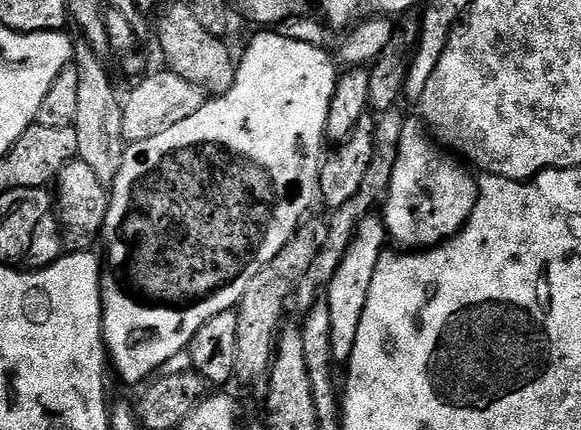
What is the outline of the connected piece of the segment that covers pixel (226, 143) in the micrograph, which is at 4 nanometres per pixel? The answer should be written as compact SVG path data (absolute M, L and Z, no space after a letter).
M259 32L259 35L247 46L243 59L238 59L235 68L235 82L222 96L212 97L204 101L203 106L189 116L189 120L181 120L181 124L173 124L161 136L152 136L150 140L132 142L127 147L127 155L123 157L121 172L115 178L109 190L107 219L101 231L103 246L107 255L101 258L99 291L103 301L103 345L109 355L109 362L127 382L146 383L151 373L159 372L163 365L173 356L186 351L191 345L193 336L213 316L226 310L238 307L241 296L245 296L245 288L249 288L249 280L285 248L288 240L296 237L299 221L307 214L307 209L317 202L319 194L319 175L325 161L323 142L327 138L327 121L329 108L335 96L337 62L327 55L326 49L311 44L301 44L301 40L289 40L281 32Z

